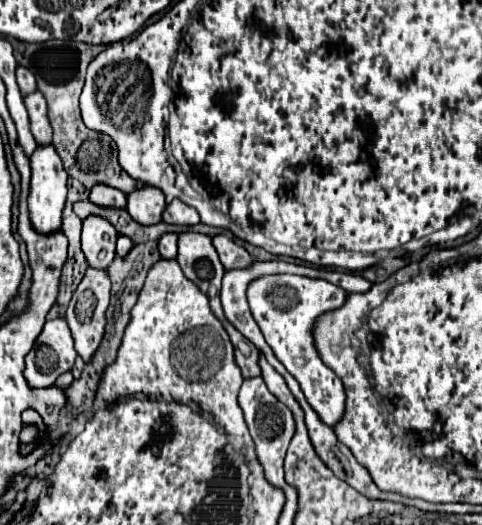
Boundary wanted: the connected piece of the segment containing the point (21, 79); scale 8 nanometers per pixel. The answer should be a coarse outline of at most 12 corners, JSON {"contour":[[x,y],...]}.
{"contour":[[18,67],[16,77],[24,97],[36,91],[28,69]]}

